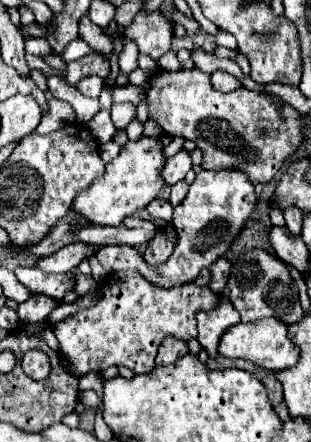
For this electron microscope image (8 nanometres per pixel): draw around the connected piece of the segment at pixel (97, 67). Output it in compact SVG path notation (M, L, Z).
M88 54L80 60L70 62L66 70L68 70L68 76L64 76L64 80L74 84L78 82L78 78L88 76L88 74L98 74L100 78L106 78L110 74L110 62L98 54Z

